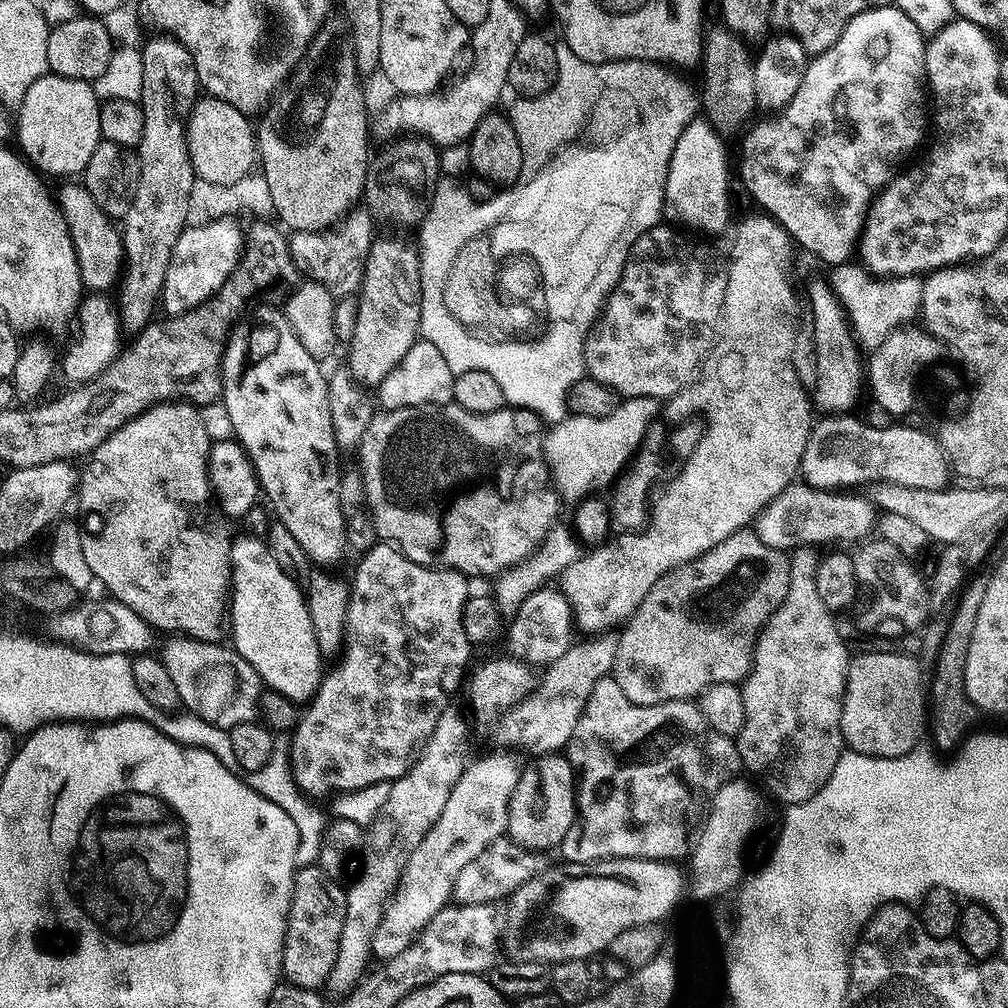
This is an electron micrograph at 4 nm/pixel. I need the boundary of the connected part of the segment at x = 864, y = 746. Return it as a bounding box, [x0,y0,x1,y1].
[840,650,926,758]

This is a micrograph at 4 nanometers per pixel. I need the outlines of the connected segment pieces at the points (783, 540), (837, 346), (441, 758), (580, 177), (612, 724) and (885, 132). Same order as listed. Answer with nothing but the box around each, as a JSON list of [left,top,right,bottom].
[[754,482,878,550],[808,279,866,414],[327,706,469,998],[420,42,698,425],[566,676,741,862],[742,6,930,266]]

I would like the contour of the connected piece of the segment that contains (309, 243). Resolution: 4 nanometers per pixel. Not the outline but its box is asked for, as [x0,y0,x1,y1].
[288,210,374,298]

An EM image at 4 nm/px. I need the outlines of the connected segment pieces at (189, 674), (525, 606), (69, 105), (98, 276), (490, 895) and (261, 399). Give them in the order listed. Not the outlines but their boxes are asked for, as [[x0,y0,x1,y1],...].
[[158,634,262,729],[508,586,574,666],[14,74,101,178],[58,182,126,294],[452,835,545,904],[222,311,348,566]]

